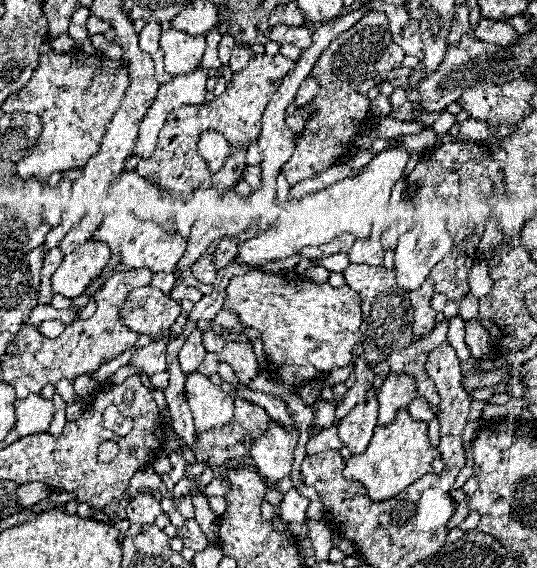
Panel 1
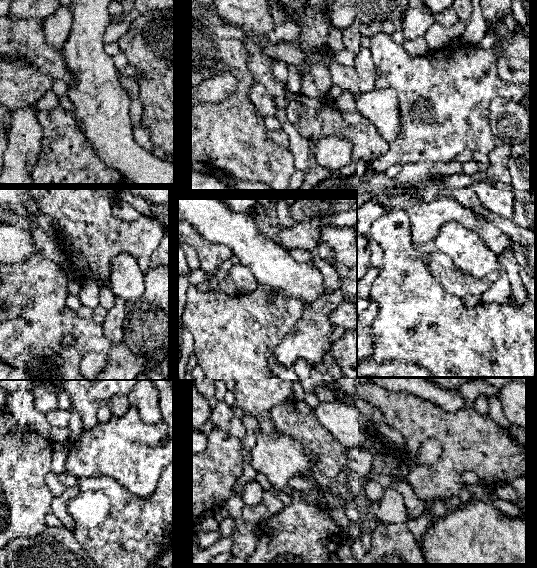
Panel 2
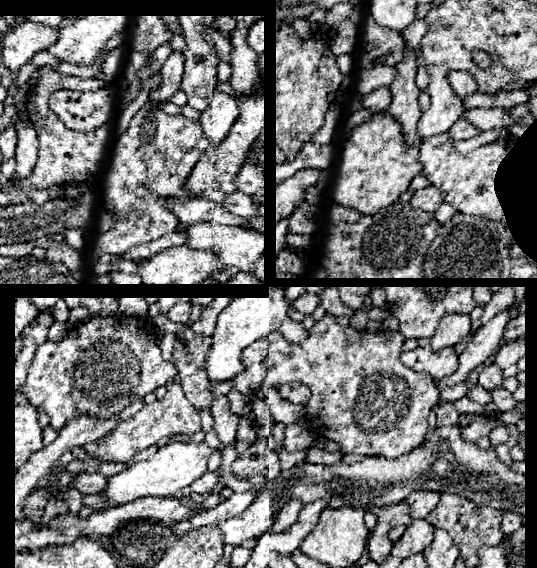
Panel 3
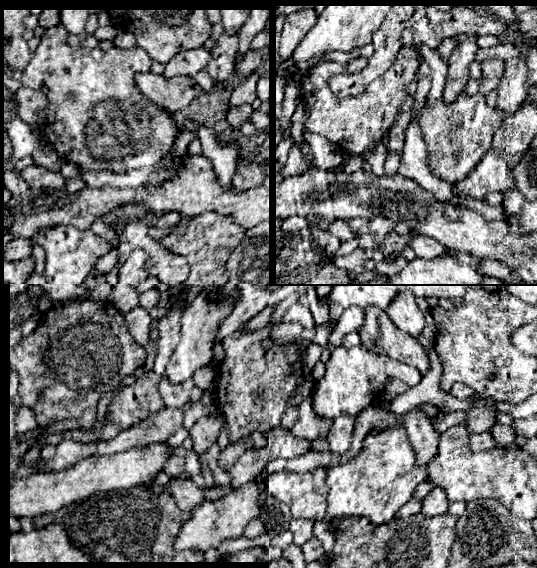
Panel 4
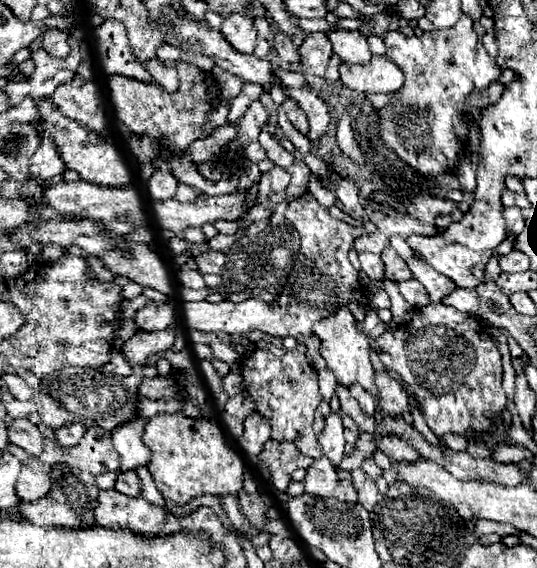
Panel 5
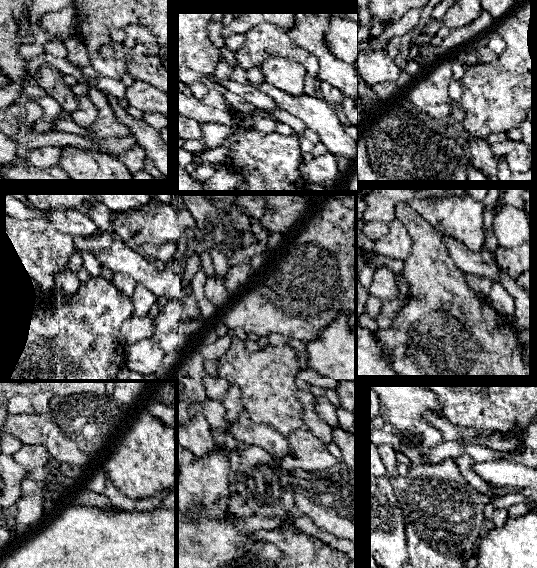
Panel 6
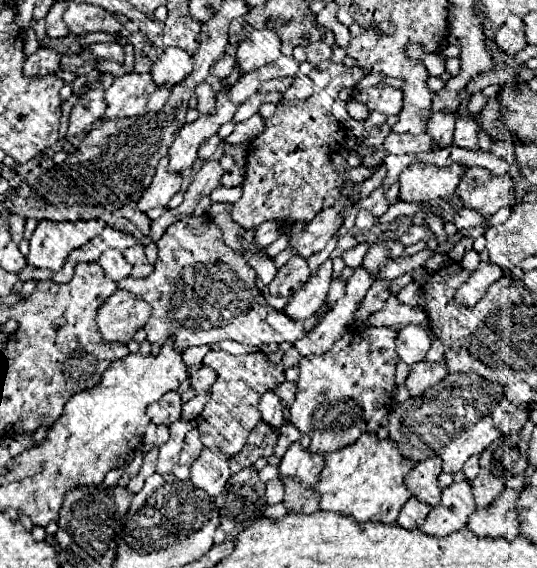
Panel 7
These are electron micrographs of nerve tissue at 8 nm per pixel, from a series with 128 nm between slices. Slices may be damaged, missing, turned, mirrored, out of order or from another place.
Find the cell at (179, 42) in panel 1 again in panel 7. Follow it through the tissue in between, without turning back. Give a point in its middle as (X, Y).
(133, 95)

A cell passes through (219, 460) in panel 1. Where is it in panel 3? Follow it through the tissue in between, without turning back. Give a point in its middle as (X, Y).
(260, 457)

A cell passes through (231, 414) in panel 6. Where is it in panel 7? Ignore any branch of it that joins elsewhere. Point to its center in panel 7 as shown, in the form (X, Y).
(272, 407)

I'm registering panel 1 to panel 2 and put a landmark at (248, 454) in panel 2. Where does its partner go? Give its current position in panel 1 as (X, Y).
(296, 468)

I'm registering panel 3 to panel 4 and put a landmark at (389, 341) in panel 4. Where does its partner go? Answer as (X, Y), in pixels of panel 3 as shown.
(376, 47)

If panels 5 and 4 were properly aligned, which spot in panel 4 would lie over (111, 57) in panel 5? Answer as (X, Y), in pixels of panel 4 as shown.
(410, 52)

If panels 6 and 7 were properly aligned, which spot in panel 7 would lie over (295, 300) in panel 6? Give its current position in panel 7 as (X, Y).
(216, 311)

